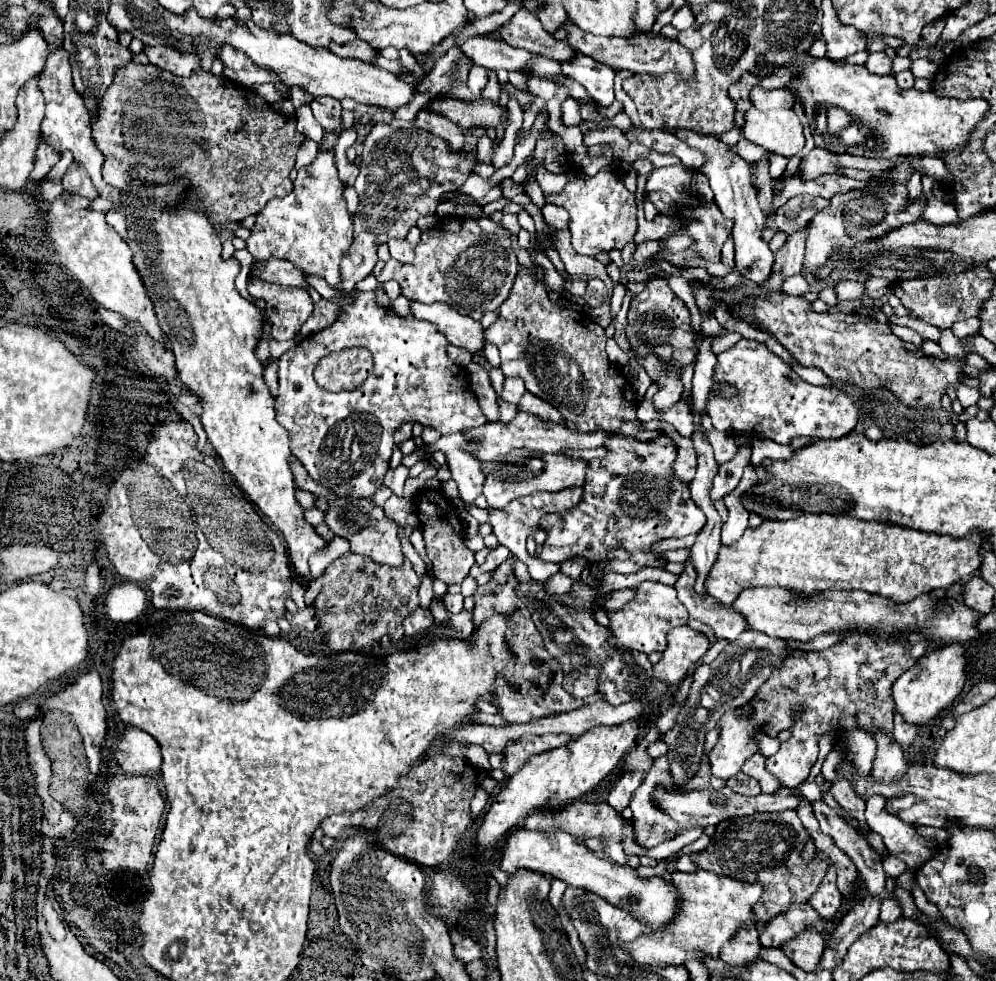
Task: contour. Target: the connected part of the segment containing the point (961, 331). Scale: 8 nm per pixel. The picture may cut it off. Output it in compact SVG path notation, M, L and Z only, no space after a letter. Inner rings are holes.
M964 319L964 321L952 325L952 333L960 339L968 337L968 335L976 335L978 329L980 329L980 319Z

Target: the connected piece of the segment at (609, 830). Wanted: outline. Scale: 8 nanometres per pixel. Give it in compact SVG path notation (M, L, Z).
M570 803L564 811L548 811L530 815L524 821L524 827L538 831L564 831L568 835L576 835L576 839L600 839L604 843L622 843L622 829L632 825L620 813L616 813L608 803Z

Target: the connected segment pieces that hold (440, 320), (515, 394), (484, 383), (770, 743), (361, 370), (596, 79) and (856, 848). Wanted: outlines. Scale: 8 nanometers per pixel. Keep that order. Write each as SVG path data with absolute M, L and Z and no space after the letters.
M410 301L410 313L416 319L430 321L438 327L438 331L458 347L468 349L470 353L478 353L484 349L484 329L478 321L474 321L470 315L462 315L454 311L448 303L420 303Z
M506 377L504 381L504 389L502 389L502 399L508 403L518 403L520 397L526 393L524 381L516 379L516 377Z
M472 361L466 367L466 371L470 377L470 387L476 393L484 415L488 417L488 421L496 421L498 419L498 401L496 401L496 391L490 383L490 377L488 377L488 369L482 363Z
M758 732L755 738L758 741L758 747L760 747L760 753L762 753L764 757L774 755L774 753L778 751L778 747L780 747L780 741L778 741L776 737L770 737L770 735L767 736L762 732Z
M364 347L326 355L314 369L314 379L326 391L352 391L372 373L372 353Z
M576 53L576 59L572 63L564 63L564 73L570 79L576 79L580 85L586 87L586 91L596 99L602 107L608 107L614 103L614 75L610 67L604 67L604 63L596 63L594 59L588 59L586 55Z
M822 799L814 801L812 807L816 819L820 821L820 829L826 835L830 835L836 841L836 845L854 861L870 895L880 895L880 899L886 899L888 897L884 889L886 873L882 869L880 855L866 843L866 839L860 833L856 833L852 825L848 825L842 817L838 817Z

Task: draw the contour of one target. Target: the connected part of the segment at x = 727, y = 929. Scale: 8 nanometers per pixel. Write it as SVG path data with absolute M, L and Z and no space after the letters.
M698 869L696 873L672 875L672 883L680 889L682 903L676 919L664 927L654 929L654 935L640 937L632 943L624 943L624 949L640 965L684 965L688 961L702 961L706 955L718 957L724 943L728 943L742 925L756 925L754 905L762 897L764 889L760 883L746 883L732 877L718 877L710 871Z

